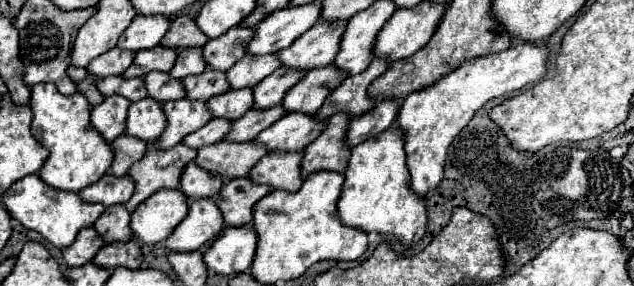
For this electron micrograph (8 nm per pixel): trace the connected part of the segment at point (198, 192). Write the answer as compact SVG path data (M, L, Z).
M190 162L182 172L180 190L188 198L212 198L220 192L220 188L222 188L222 176L206 172L194 162Z

